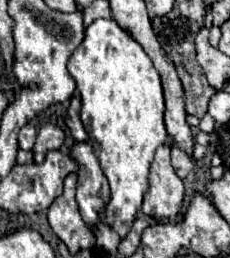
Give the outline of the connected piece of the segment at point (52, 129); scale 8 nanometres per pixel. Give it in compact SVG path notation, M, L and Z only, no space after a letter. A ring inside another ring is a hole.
M52 123L42 125L40 131L38 131L36 145L32 149L34 151L34 161L36 163L42 163L44 161L44 155L50 149L60 149L62 143L64 143L64 131L58 125L52 125Z

